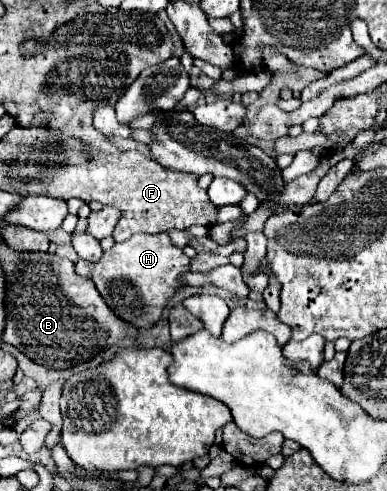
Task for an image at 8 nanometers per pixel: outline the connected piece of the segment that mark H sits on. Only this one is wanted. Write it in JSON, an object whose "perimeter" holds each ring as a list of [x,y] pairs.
{"perimeter":[[[166,233],[156,235],[132,235],[122,243],[114,243],[112,249],[104,251],[96,263],[78,261],[76,273],[94,281],[98,293],[106,305],[124,321],[138,329],[150,329],[166,307],[166,303],[178,291],[178,277],[190,271],[190,259],[182,249],[174,247]]]}

